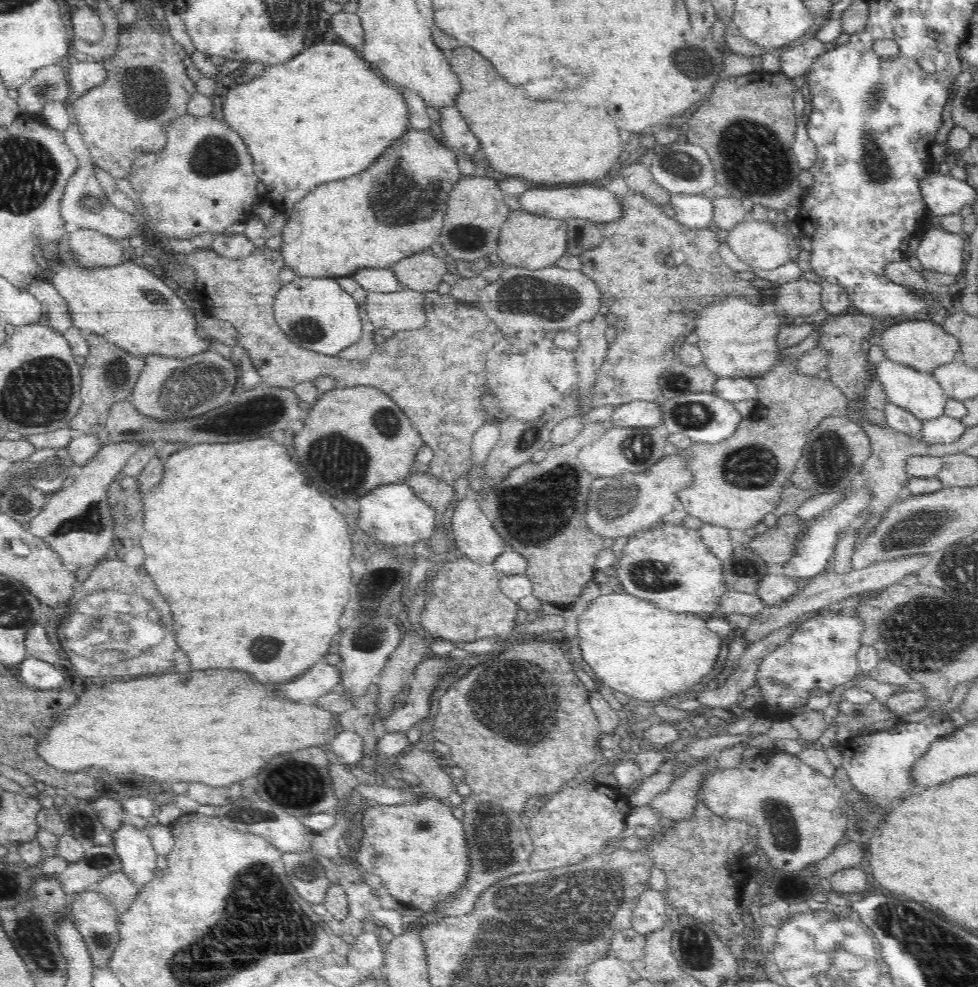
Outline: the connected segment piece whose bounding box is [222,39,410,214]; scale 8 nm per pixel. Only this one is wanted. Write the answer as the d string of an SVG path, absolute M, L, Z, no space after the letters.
M338 39L332 42L318 41L316 46L305 48L300 54L292 57L292 60L284 62L284 64L276 64L276 66L268 66L264 70L262 76L254 78L248 84L236 86L228 92L228 96L222 103L223 121L232 129L242 136L242 140L248 146L248 152L254 158L255 175L262 181L267 189L265 198L272 204L276 204L280 210L287 210L287 214L292 211L294 205L302 198L305 198L314 188L324 184L324 182L332 182L338 178L346 178L346 176L354 176L362 170L366 170L380 154L388 148L396 139L399 139L404 132L410 128L409 126L409 112L407 106L404 104L403 96L400 91L386 83L384 78L380 76L361 56L358 49L344 45Z

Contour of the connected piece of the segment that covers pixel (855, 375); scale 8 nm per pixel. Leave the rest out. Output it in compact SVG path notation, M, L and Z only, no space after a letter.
M843 313L837 316L830 316L824 320L817 346L827 350L827 367L830 369L830 379L838 385L848 399L847 412L854 411L858 400L863 400L867 392L867 356L862 351L862 339L868 336L868 332L872 326L876 316L870 314L855 314Z

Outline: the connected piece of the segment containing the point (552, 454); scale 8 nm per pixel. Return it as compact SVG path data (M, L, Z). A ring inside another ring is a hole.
M585 416L584 429L576 439L560 446L550 446L552 450L546 450L542 462L528 462L514 468L514 472L508 472L506 480L500 481L500 486L496 483L496 486L488 492L482 483L485 477L482 466L473 468L468 476L469 492L473 493L472 497L493 524L498 535L508 544L507 547L521 554L528 561L524 574L532 583L533 595L540 602L554 604L564 611L574 606L587 584L593 582L594 573L597 572L594 568L596 555L605 548L603 538L593 534L586 523L586 502L595 478L586 472L578 461L578 452L586 445L598 441L610 428L612 428L610 422L593 423L591 418Z

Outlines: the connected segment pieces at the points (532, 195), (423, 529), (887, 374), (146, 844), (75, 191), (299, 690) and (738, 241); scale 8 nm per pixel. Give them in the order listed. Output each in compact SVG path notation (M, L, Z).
M591 185L566 186L566 188L534 188L520 196L519 210L555 218L567 220L569 218L583 218L594 223L605 223L618 220L622 214L619 197L604 187Z
M402 483L385 484L374 488L356 500L359 515L357 527L371 538L383 544L398 547L413 547L421 540L427 540L434 534L436 512L424 500L418 498L409 485Z
M886 357L886 359L880 360L875 368L875 377L880 381L886 397L888 397L887 403L908 410L923 422L944 415L946 402L948 402L949 398L933 374L918 372L912 367L892 362Z
M122 823L113 833L113 849L121 862L121 872L134 884L148 884L158 876L157 852L146 829Z
M73 120L70 126L63 131L68 148L75 154L79 160L79 167L76 172L68 179L61 198L60 215L64 219L66 232L72 233L78 229L92 229L113 240L125 238L134 233L139 233L142 229L128 212L120 211L110 203L107 194L102 185L96 180L93 173L94 162L91 159L89 149L83 139L79 126Z
M320 660L313 664L312 668L309 668L304 674L301 674L292 680L292 682L286 682L286 684L280 684L276 686L278 688L278 694L282 698L288 698L288 700L302 700L302 698L312 698L311 701L317 699L319 696L324 696L333 690L338 689L340 680L339 671L336 667L328 665L328 663Z
M748 216L727 237L732 252L752 269L772 270L790 262L788 233L768 220L758 222Z

